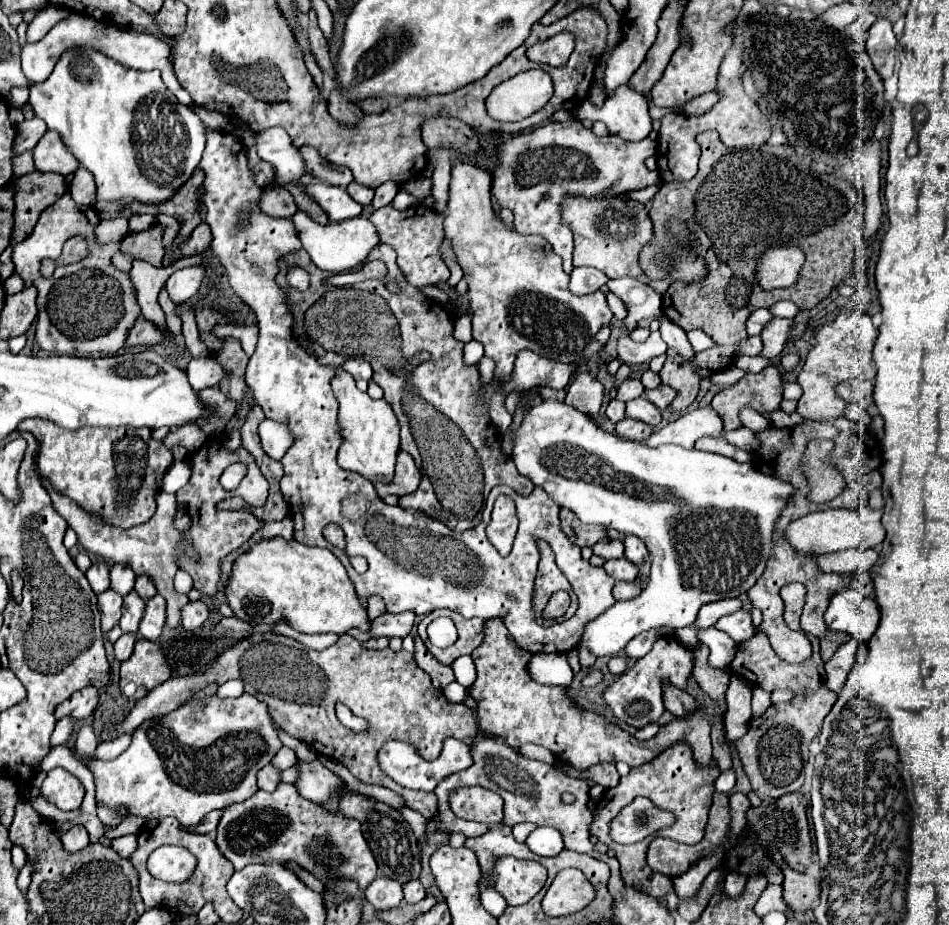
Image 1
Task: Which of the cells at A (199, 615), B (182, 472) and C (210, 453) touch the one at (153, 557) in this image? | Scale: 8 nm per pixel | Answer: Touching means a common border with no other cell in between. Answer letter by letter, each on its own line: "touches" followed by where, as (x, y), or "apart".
A: touches (180, 612)
B: touches (166, 491)
C: touches (178, 550)

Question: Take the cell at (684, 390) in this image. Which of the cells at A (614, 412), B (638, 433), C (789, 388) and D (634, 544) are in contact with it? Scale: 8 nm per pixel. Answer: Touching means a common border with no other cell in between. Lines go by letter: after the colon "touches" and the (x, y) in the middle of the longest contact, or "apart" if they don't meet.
A: apart
B: apart
C: apart
D: apart

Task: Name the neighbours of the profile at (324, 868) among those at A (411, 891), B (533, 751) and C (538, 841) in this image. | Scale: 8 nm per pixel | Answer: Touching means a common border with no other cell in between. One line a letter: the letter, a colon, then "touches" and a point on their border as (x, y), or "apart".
A: apart
B: apart
C: apart

